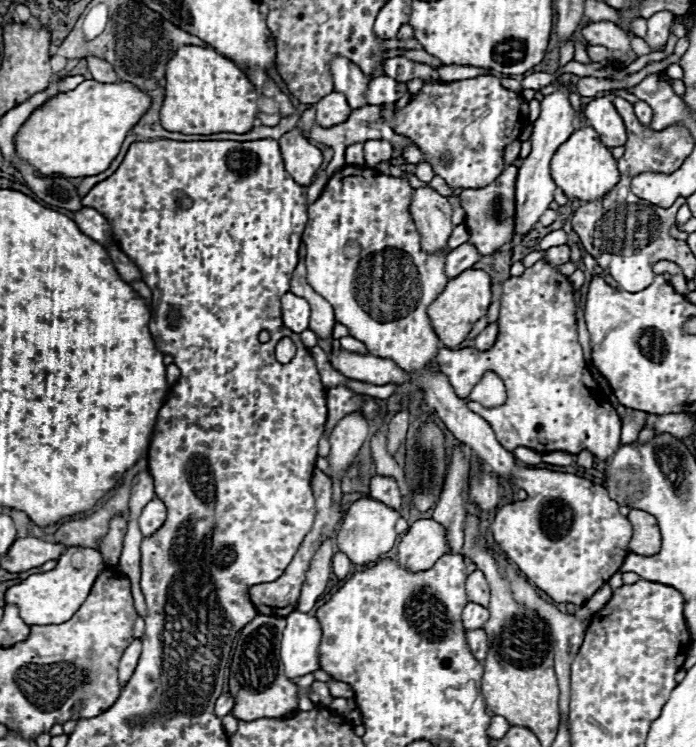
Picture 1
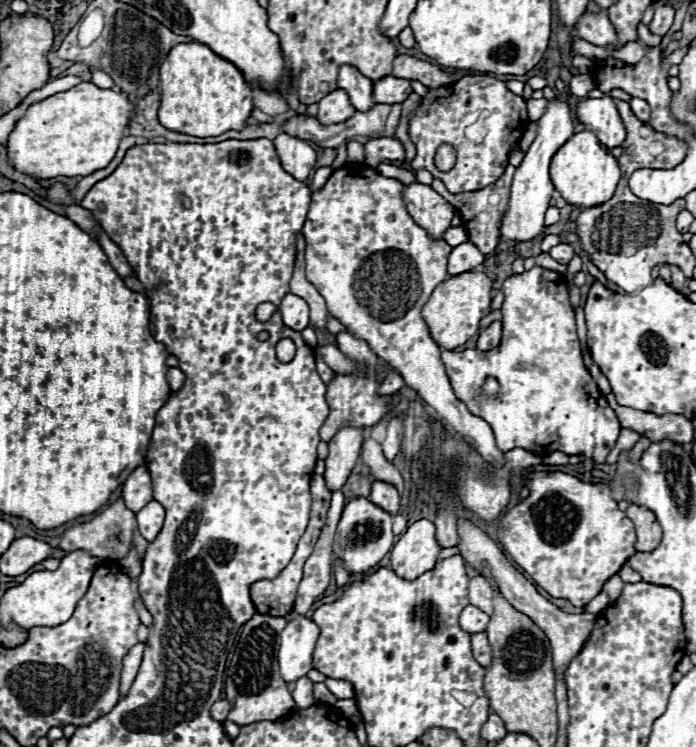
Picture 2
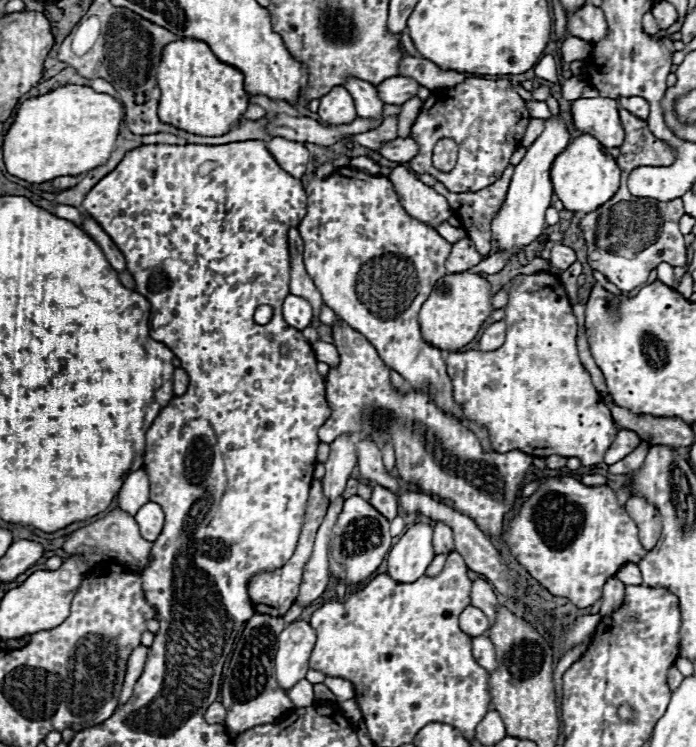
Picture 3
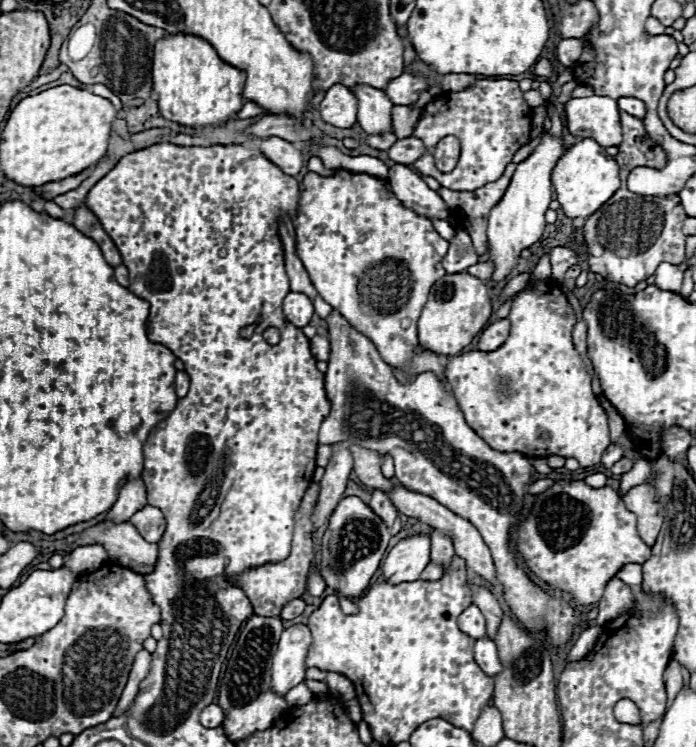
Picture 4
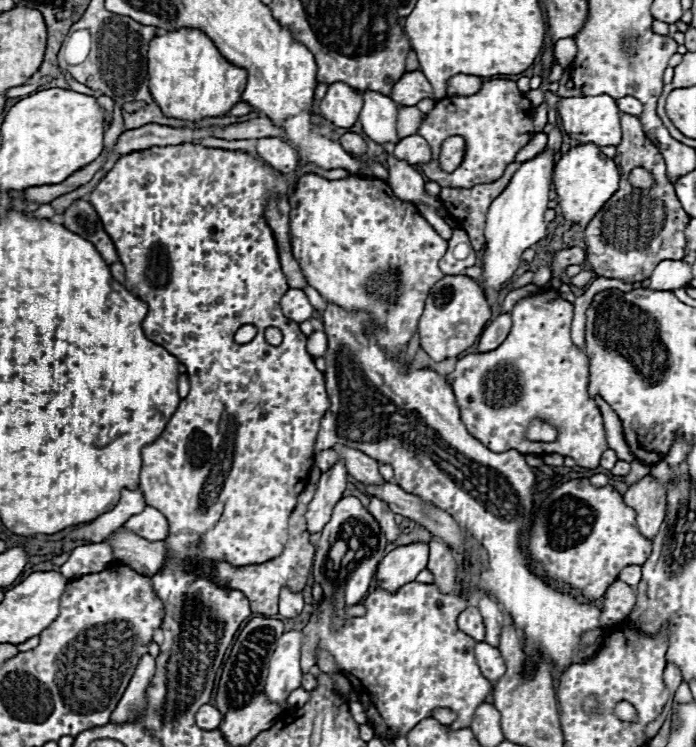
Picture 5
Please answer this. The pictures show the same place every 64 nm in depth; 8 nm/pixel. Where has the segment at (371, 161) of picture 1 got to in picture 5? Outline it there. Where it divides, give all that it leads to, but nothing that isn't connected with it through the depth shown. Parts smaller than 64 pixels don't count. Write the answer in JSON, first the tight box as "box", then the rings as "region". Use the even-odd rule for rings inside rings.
{"box":[394,134,432,166],"region":[[[412,134],[412,136],[402,138],[402,140],[396,144],[394,156],[396,156],[398,160],[406,160],[406,162],[412,164],[412,166],[426,164],[426,162],[432,160],[430,146],[428,146],[426,140],[422,140],[422,136],[418,136],[418,134]]]}

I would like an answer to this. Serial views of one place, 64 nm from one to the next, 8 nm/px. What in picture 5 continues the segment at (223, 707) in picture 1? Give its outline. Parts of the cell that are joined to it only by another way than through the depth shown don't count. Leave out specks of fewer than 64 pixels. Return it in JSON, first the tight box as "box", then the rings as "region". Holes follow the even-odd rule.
{"box":[196,704,222,730],"region":[[[204,704],[198,712],[196,712],[196,724],[204,730],[216,730],[222,722],[222,714],[212,706],[212,704]]]}

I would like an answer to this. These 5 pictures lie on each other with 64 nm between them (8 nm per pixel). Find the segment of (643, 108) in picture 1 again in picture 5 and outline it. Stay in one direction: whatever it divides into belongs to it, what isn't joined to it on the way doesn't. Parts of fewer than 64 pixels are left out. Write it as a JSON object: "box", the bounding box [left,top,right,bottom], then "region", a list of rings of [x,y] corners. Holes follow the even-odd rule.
{"box":[616,96,642,116],"region":[[[624,96],[624,98],[616,100],[616,102],[618,102],[620,112],[630,112],[630,116],[640,116],[642,114],[642,104],[632,96]]]}

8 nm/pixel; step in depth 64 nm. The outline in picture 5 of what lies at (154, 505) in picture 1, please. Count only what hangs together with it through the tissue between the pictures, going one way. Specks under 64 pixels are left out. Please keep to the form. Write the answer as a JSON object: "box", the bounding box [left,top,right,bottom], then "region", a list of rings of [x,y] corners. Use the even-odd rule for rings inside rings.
{"box":[126,506,170,542],"region":[[[146,506],[140,514],[134,514],[126,524],[126,530],[134,532],[136,536],[142,536],[150,542],[158,542],[158,540],[166,540],[166,536],[170,534],[168,528],[168,520],[152,506]]]}

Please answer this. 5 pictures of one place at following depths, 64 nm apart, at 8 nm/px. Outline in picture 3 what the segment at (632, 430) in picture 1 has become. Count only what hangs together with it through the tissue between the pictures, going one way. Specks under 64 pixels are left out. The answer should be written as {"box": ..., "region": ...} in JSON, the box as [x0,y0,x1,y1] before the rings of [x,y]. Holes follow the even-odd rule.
{"box":[604,430,640,466],"region":[[[620,430],[616,434],[616,440],[612,442],[612,446],[606,450],[604,454],[604,462],[610,466],[610,464],[616,464],[620,462],[624,456],[628,456],[636,446],[640,444],[640,438],[636,432],[630,432],[630,430]]]}

